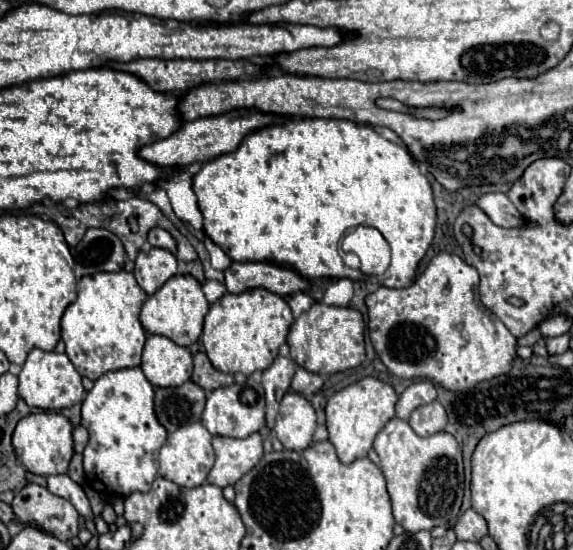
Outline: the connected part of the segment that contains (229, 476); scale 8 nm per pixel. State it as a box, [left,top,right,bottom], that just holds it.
[208,433,264,489]

